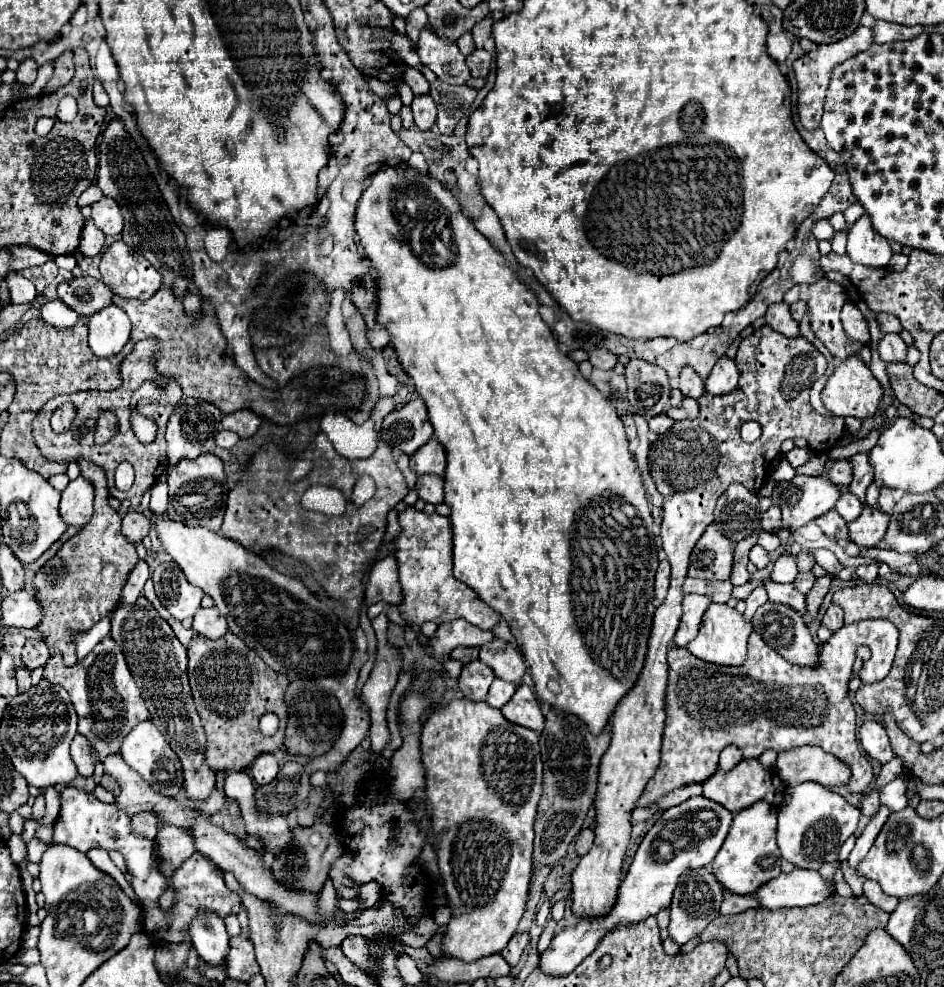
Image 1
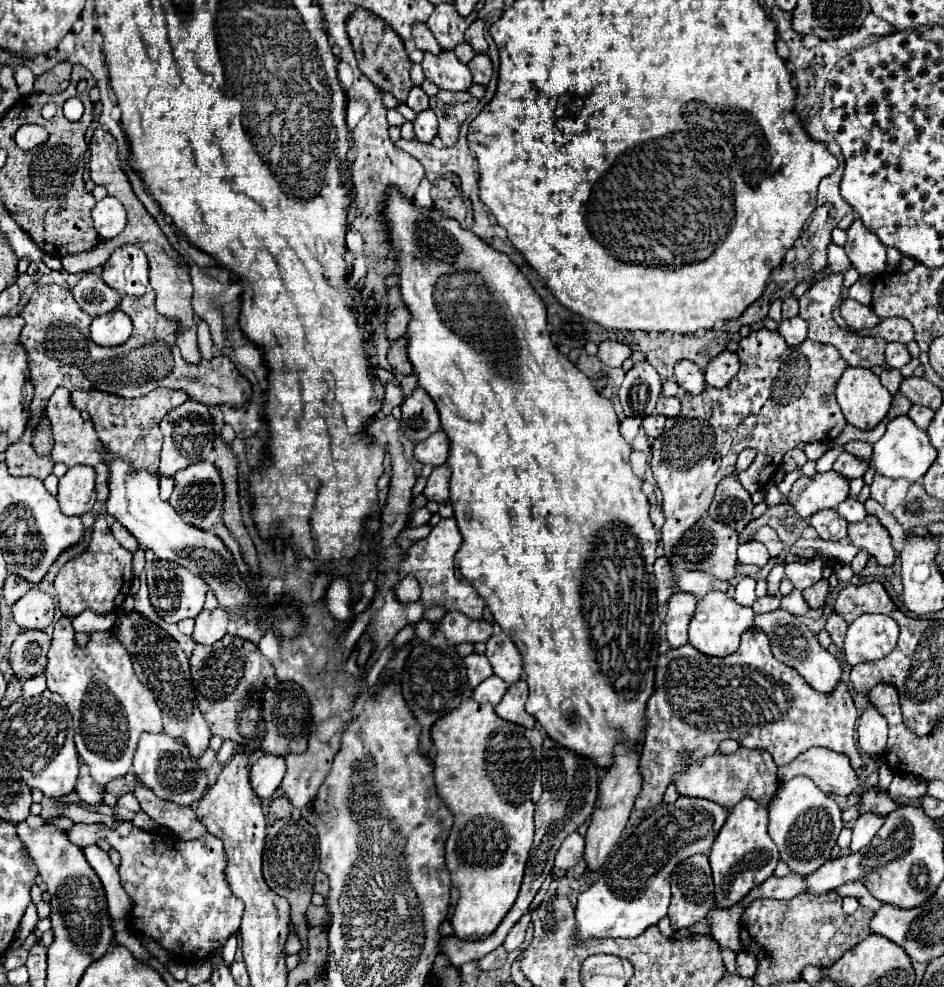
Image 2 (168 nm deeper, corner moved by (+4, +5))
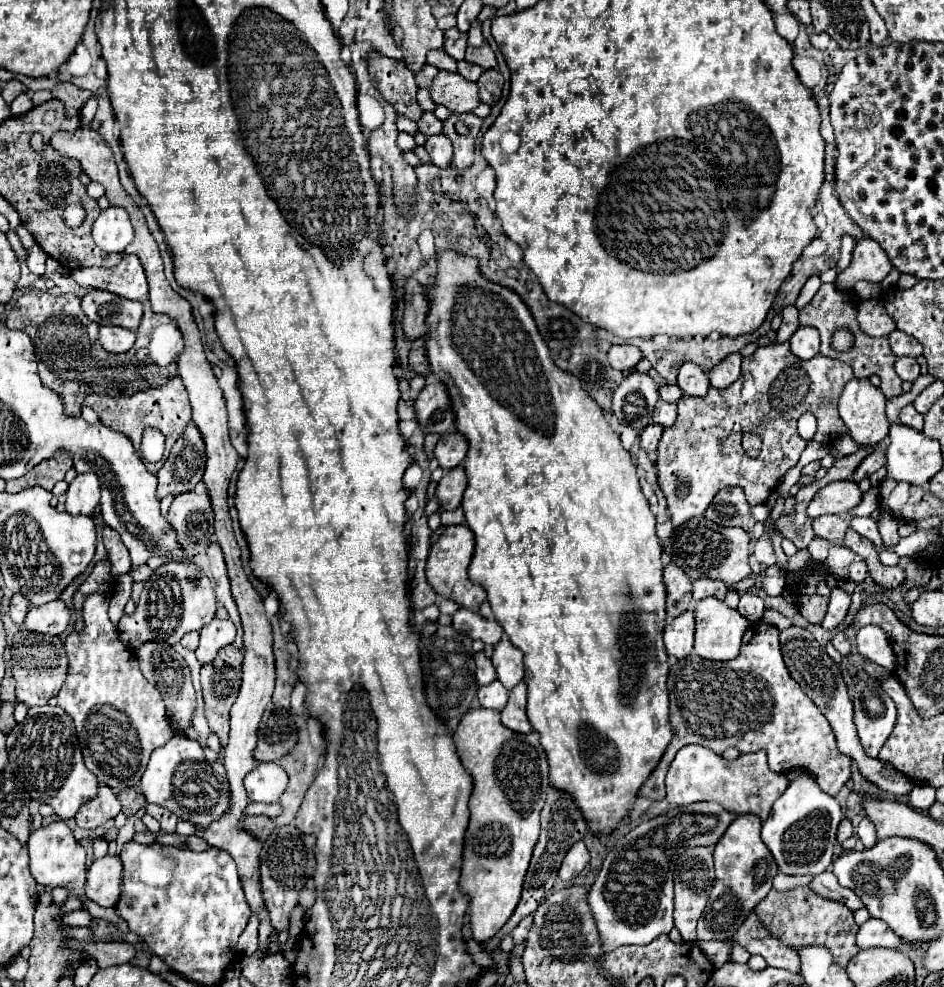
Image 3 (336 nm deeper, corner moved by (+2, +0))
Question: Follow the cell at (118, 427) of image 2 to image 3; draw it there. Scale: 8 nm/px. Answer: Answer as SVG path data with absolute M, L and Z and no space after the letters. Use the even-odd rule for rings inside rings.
M178 375L172 377L172 379L168 379L162 387L150 387L150 389L146 389L146 391L138 393L138 395L132 395L132 397L90 395L90 397L84 399L84 405L92 407L92 409L98 413L98 417L100 417L100 421L102 421L104 425L108 425L108 427L114 429L114 431L126 433L126 435L130 437L130 441L134 443L136 449L140 449L142 433L144 433L146 427L154 427L154 429L162 431L162 435L166 437L166 451L164 451L164 457L162 457L158 463L148 463L148 461L144 461L150 473L156 473L156 471L164 465L164 461L166 461L166 457L168 457L172 445L178 441L178 437L184 433L186 425L192 421L192 409L190 409L188 393L186 393L186 387L182 385L182 379L180 379ZM136 421L142 421L142 423L136 425Z

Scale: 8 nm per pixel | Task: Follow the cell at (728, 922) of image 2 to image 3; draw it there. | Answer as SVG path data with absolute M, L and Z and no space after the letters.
M778 873L774 877L774 889L790 889L790 887L798 887L798 885L806 886L813 878L812 875L790 876Z

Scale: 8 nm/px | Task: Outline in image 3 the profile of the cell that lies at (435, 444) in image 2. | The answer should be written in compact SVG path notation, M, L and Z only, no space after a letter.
M446 433L438 441L434 449L434 457L438 459L440 467L448 471L462 463L462 459L466 457L466 451L468 451L468 441L462 433Z

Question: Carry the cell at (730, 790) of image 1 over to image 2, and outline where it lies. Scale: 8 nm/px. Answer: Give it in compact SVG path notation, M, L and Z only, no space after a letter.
M738 748L734 754L724 756L716 752L714 756L706 758L702 764L690 766L684 774L674 776L674 784L682 796L698 796L712 800L724 808L734 808L742 798L752 798L762 806L768 806L772 796L778 790L778 776L776 776L776 762L766 750L748 750Z

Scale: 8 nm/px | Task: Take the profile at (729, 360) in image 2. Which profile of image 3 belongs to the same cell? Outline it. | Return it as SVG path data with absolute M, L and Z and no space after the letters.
M732 353L726 359L722 359L710 373L710 383L716 389L726 389L728 385L732 385L738 377L740 377L740 363L742 363L742 355L740 353Z

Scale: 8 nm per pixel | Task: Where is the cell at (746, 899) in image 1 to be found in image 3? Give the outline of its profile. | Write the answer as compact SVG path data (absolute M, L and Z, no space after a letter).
M824 871L820 875L814 877L814 881L808 885L810 889L814 889L814 893L826 897L826 899L832 899L832 901L840 901L844 903L848 909L856 911L862 907L862 901L858 899L858 895L846 887L842 887L838 883L838 879L834 877L832 871Z

